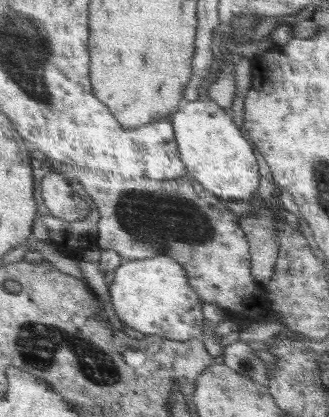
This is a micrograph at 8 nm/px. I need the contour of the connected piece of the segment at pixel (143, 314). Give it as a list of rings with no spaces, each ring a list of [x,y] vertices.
[[[161,255],[143,260],[126,260],[116,271],[114,284],[109,292],[115,313],[124,325],[139,330],[146,335],[156,334],[180,342],[202,338],[204,324],[206,324],[204,314],[204,303],[206,302],[202,300],[197,289],[190,284],[189,272],[182,262],[174,259],[174,257]]]

